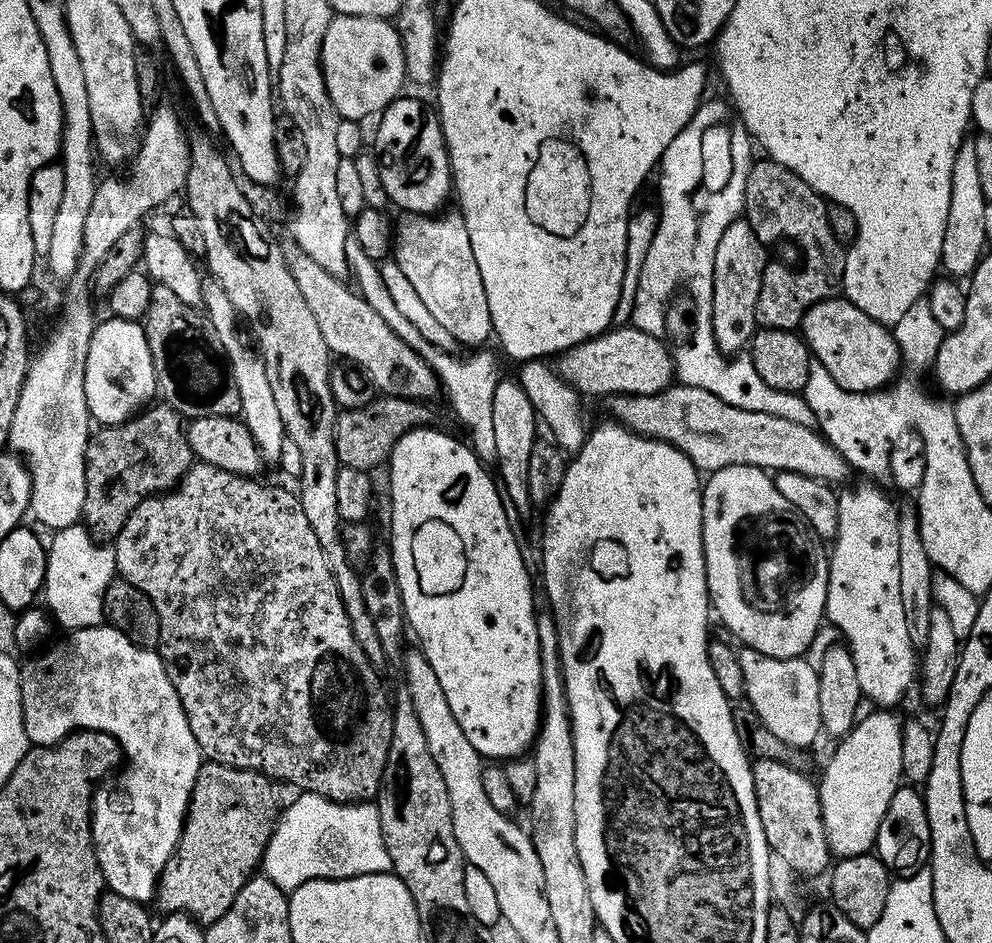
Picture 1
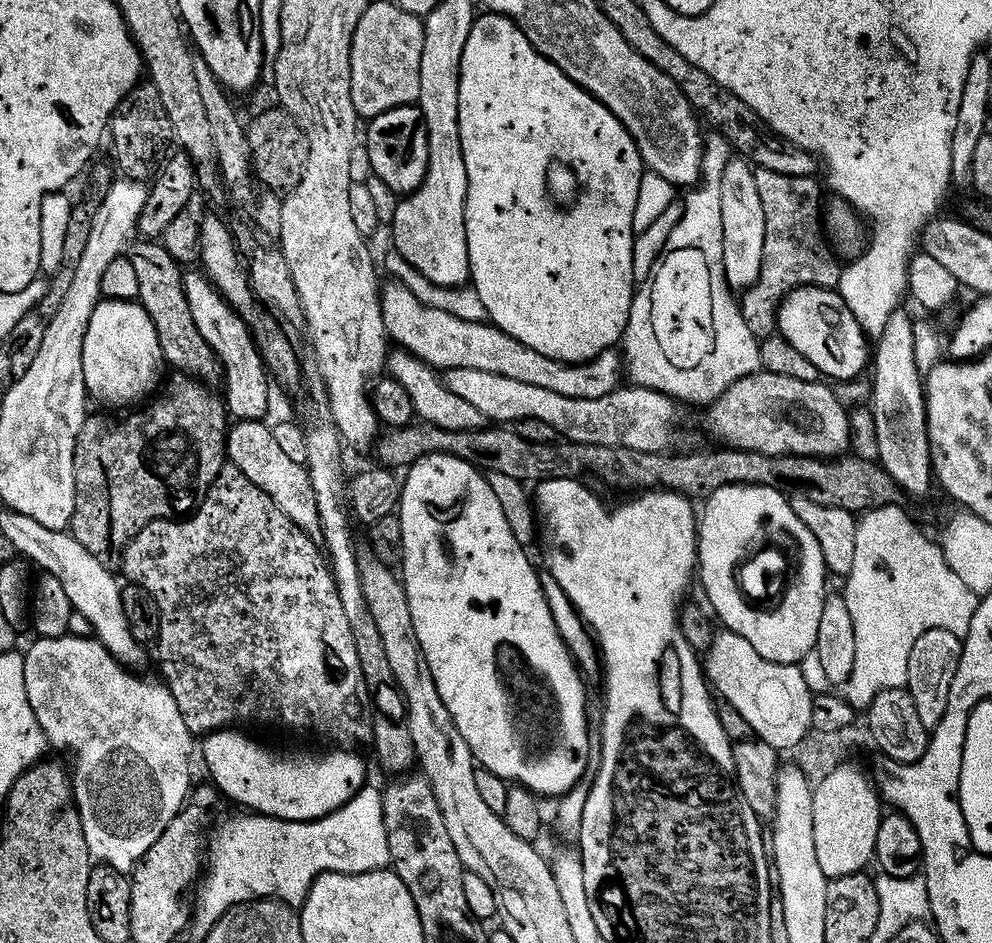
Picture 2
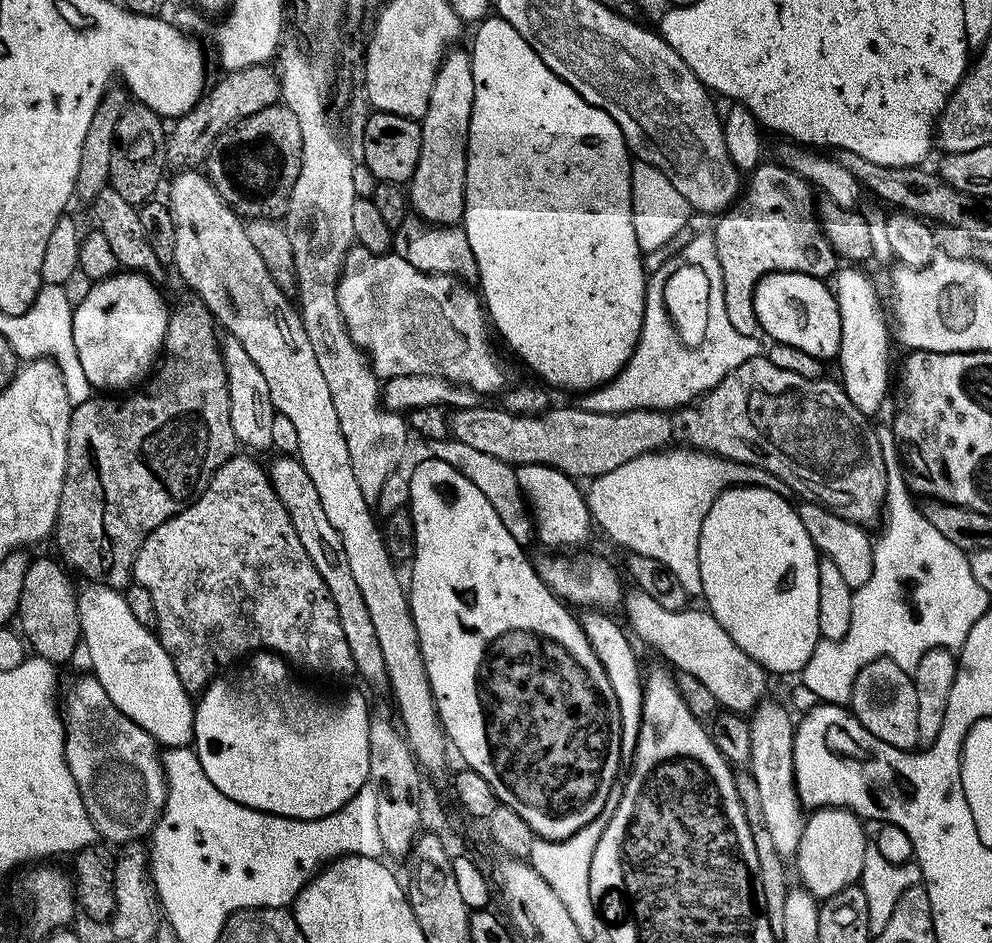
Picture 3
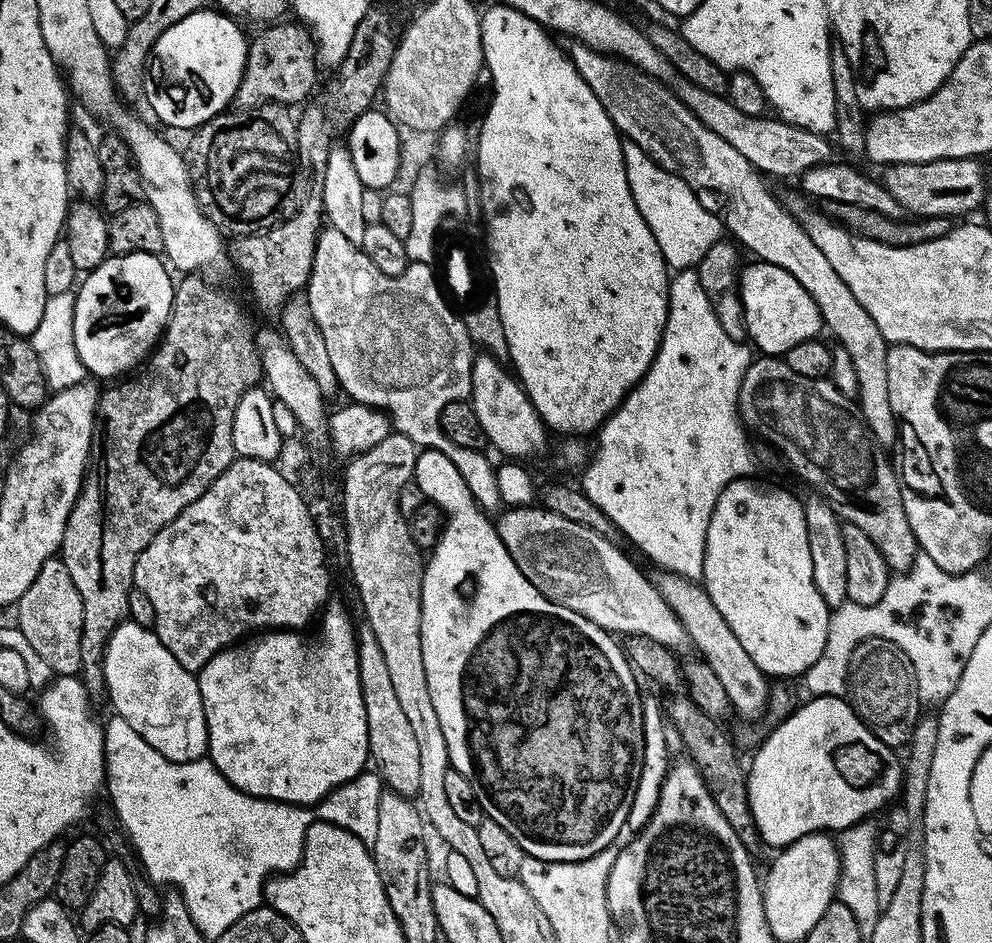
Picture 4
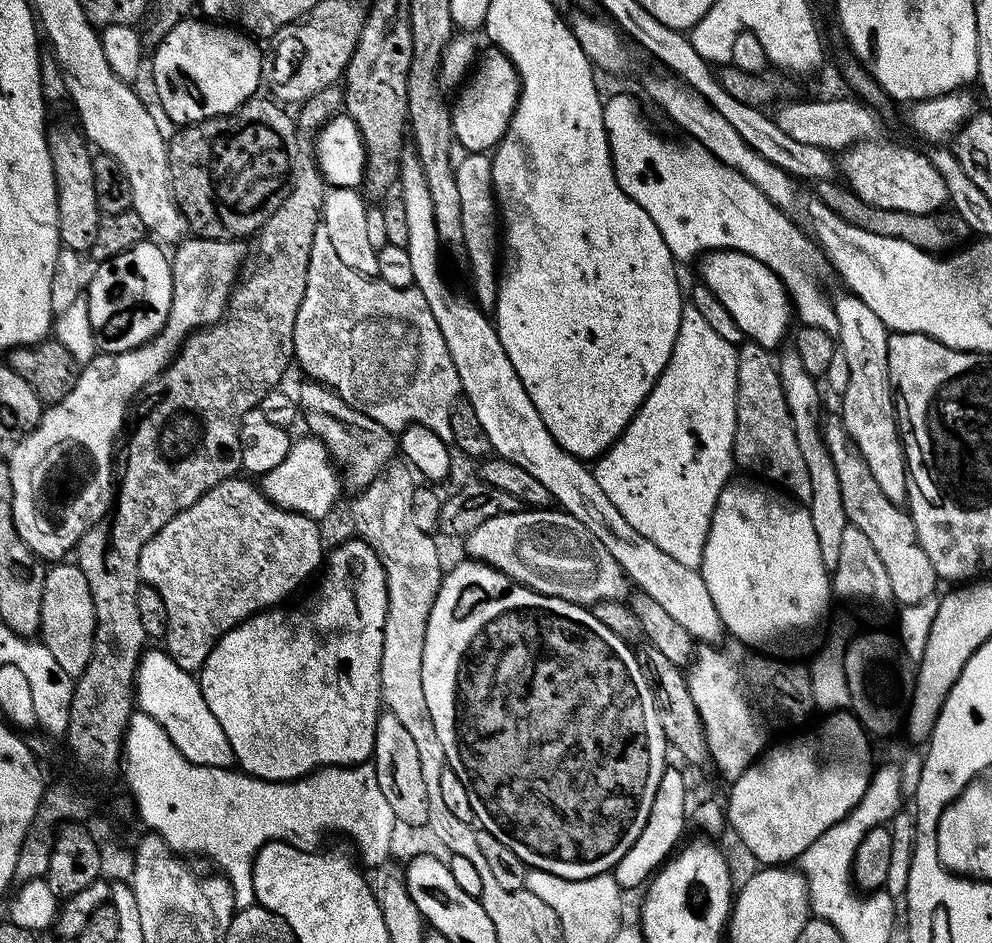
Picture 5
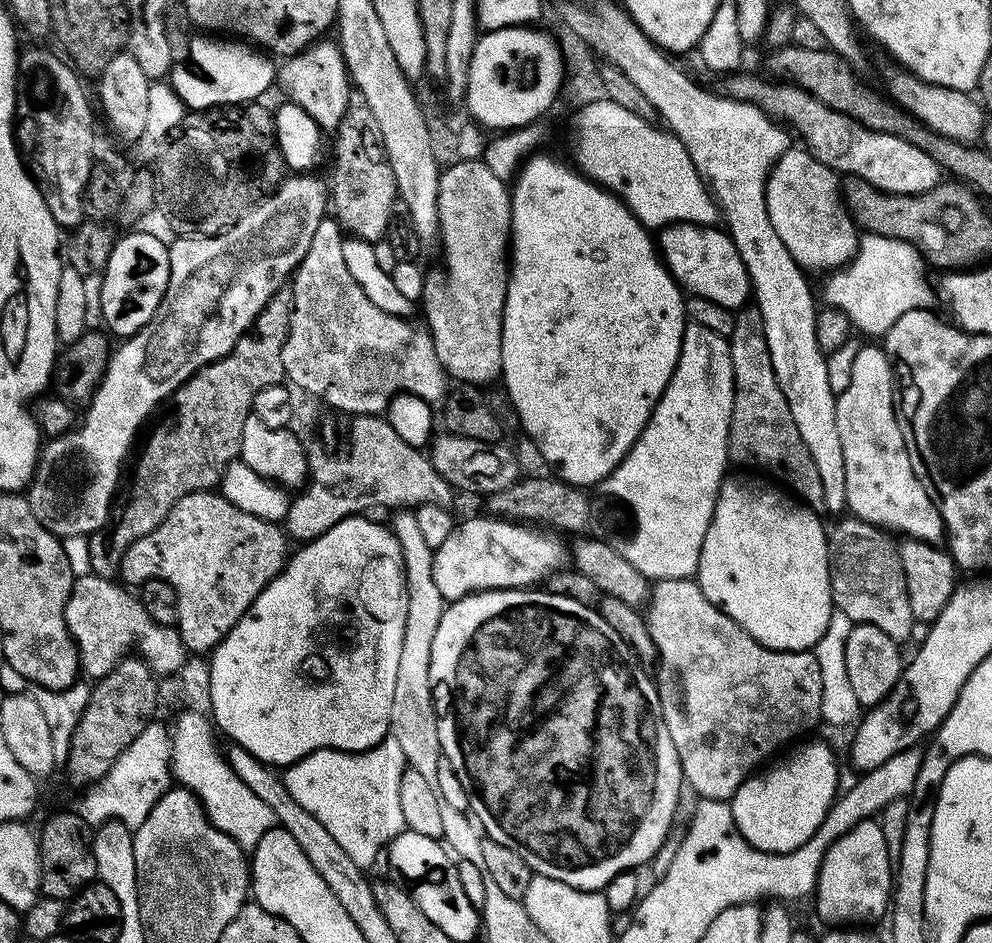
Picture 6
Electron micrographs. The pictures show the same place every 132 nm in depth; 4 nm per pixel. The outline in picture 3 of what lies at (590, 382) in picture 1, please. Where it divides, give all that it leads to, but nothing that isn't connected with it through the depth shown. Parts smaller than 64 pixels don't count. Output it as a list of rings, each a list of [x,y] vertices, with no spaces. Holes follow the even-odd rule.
[[[353,246],[344,256],[336,293],[338,310],[350,338],[363,350],[377,377],[426,374],[446,378],[481,394],[499,393],[505,387],[504,372],[488,345],[490,324],[481,297],[468,284],[451,275],[428,275],[415,269],[405,259],[387,252],[371,253],[370,250]]]

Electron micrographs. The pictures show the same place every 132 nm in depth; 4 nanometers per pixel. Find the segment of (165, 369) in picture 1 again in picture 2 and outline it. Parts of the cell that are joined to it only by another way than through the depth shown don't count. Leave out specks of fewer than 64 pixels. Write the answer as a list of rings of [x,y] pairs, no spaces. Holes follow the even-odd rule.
[[[140,238],[137,241],[132,252],[130,248],[127,253],[130,266],[134,266],[138,277],[136,300],[146,310],[150,322],[154,322],[154,334],[158,334],[163,363],[167,367],[169,364],[177,373],[199,380],[201,384],[219,385],[222,380],[220,359],[210,350],[206,338],[198,334],[198,326],[194,326],[190,306],[186,306],[181,265],[155,239]]]

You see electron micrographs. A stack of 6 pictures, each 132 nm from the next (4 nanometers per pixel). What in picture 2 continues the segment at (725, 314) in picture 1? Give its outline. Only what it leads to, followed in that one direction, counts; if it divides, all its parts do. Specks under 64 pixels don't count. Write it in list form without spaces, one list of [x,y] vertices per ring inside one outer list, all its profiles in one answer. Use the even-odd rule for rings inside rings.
[[[730,158],[722,170],[718,206],[722,210],[722,266],[729,289],[749,288],[762,270],[762,246],[766,242],[766,210],[762,210],[762,194],[758,194],[758,182],[753,165],[743,158]]]

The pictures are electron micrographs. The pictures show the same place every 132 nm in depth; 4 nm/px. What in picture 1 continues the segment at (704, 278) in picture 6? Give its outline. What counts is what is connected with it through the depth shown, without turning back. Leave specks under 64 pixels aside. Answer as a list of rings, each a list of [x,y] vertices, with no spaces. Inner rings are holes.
[[[833,298],[815,304],[804,315],[802,335],[815,363],[826,366],[830,378],[848,392],[869,393],[883,389],[897,375],[896,367],[902,364],[895,335],[885,325],[874,322],[870,314],[862,314],[862,310],[847,298]]]

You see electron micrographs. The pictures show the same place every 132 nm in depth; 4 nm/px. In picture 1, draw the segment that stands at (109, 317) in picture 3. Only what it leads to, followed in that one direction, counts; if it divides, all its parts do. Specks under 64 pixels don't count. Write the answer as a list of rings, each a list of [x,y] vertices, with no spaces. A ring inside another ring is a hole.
[[[101,319],[92,331],[84,375],[88,414],[100,426],[123,424],[157,395],[154,362],[150,358],[150,346],[146,342],[143,323],[107,319]]]

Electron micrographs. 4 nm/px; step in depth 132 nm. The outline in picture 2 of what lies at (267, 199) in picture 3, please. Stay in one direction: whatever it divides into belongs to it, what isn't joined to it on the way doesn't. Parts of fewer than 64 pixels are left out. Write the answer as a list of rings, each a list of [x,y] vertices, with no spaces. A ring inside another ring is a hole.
[[[273,106],[258,113],[252,121],[249,119],[246,133],[256,179],[277,194],[287,194],[294,186],[298,186],[302,170],[306,170],[306,158],[310,158],[310,142],[296,119],[285,108]]]

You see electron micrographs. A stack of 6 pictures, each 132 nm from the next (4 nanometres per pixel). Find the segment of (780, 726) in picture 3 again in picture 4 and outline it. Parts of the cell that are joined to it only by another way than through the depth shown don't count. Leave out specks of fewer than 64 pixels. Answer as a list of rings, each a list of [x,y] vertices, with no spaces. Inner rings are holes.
[[[660,570],[656,574],[654,583],[658,594],[662,594],[666,606],[670,606],[670,610],[674,610],[674,614],[682,622],[691,645],[700,650],[699,659],[704,660],[722,682],[722,687],[726,689],[726,698],[730,698],[735,715],[745,716],[748,720],[755,716],[763,717],[768,706],[769,677],[764,675],[761,668],[754,666],[754,658],[750,658],[750,654],[742,650],[742,642],[738,642],[734,630],[726,626],[726,618],[718,614],[718,606],[714,606],[706,589],[699,583],[673,572]]]

